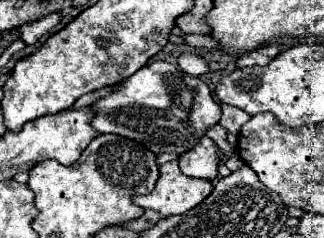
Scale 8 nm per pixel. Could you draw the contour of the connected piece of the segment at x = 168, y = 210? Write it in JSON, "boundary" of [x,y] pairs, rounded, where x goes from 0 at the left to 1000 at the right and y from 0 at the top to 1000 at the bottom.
{"boundary":[[[525,676],[494,702],[494,744],[475,803],[420,828],[414,853],[438,878],[475,878],[506,912],[556,903],[630,845],[654,794],[660,786],[648,761],[574,744],[556,718],[549,676]]]}

